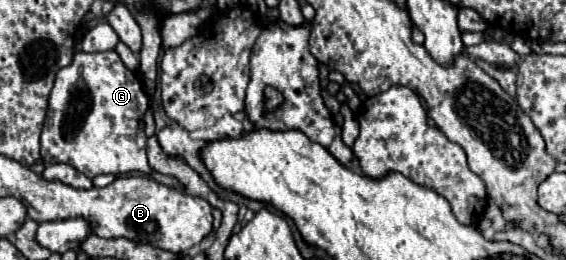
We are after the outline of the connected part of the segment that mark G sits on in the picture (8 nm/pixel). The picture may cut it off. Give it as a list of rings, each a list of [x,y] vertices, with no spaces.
[[[115,50],[109,52],[77,52],[75,60],[71,66],[65,66],[57,72],[55,86],[49,94],[49,108],[41,132],[41,158],[45,164],[69,164],[75,170],[83,172],[89,178],[95,178],[99,174],[127,174],[127,172],[143,172],[161,180],[163,184],[171,186],[177,184],[175,178],[171,176],[161,176],[155,174],[149,164],[147,164],[147,154],[145,154],[145,140],[147,136],[143,132],[143,114],[147,110],[147,96],[143,92],[143,84],[139,82],[137,74],[127,70],[125,64],[121,62],[119,54]]]

